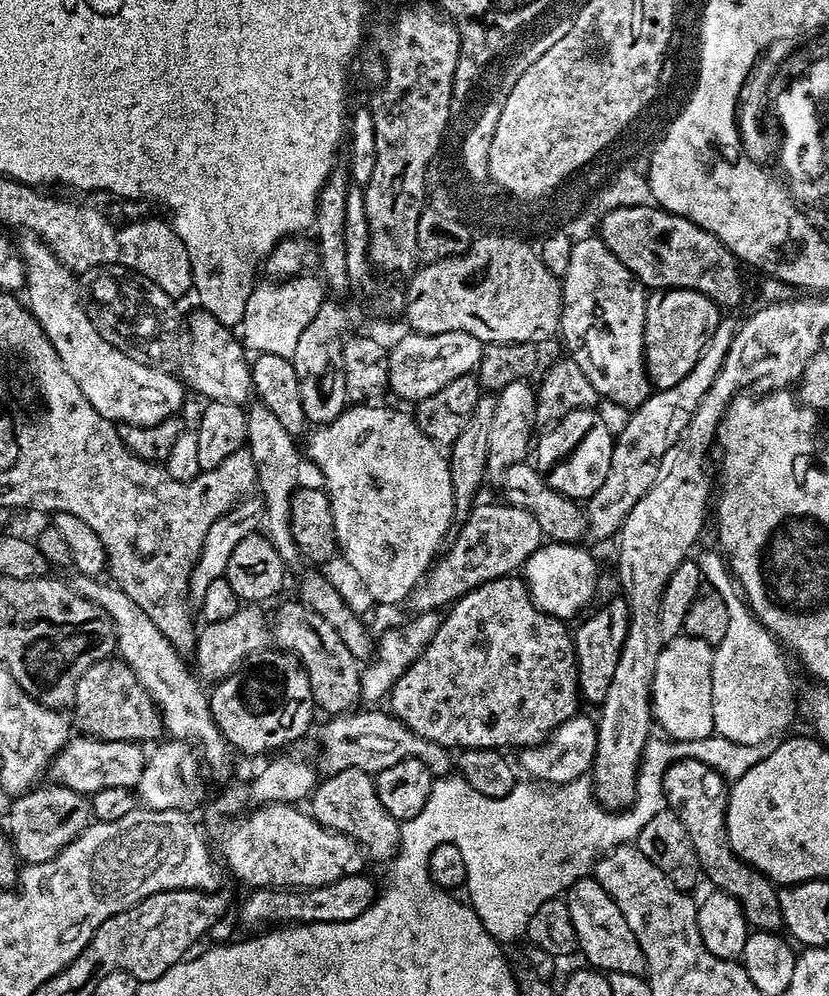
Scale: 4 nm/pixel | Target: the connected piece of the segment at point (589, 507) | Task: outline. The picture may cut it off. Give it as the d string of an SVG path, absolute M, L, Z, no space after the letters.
M721 319L720 325L714 330L714 334L708 339L708 345L702 350L698 362L678 382L678 386L661 388L653 391L651 396L646 398L636 408L631 409L628 421L624 424L621 432L617 431L612 446L612 457L610 458L610 470L602 486L594 495L586 500L586 515L588 518L587 539L608 540L619 533L622 522L626 522L626 514L634 510L638 498L654 486L654 478L658 478L658 466L662 466L662 458L674 442L686 430L694 410L698 410L698 402L702 402L702 394L710 390L714 378L718 378L718 370L722 370L722 362L732 345L732 339L736 336L737 321Z

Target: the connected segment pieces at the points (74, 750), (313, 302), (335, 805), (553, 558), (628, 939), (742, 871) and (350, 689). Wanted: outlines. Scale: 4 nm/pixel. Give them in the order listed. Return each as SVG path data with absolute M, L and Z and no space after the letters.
M83 734L69 739L65 748L59 752L50 765L50 776L55 783L64 784L67 788L91 794L106 790L110 786L122 786L135 789L142 778L146 763L146 752L135 740L97 740L94 736Z
M299 274L268 282L272 284L260 282L253 287L247 297L246 314L238 325L239 339L249 353L265 352L291 358L298 347L298 337L302 330L310 326L310 318L318 314L326 299L326 288L321 277L308 275Z
M346 768L341 772L325 775L316 785L310 797L310 814L322 826L334 832L345 832L353 836L369 857L376 860L391 861L400 844L401 821L395 820L382 804L378 796L376 782L371 772L358 768Z
M576 542L541 543L540 548L524 561L522 569L533 603L539 605L543 612L565 622L571 621L571 616L579 617L585 611L583 608L591 602L596 592L596 583L600 580L600 568L595 558L580 546Z
M595 878L577 881L566 892L566 903L570 910L570 919L574 922L574 934L579 951L591 967L607 974L634 974L644 976L648 971L646 958L642 954L642 946L638 946L638 938L634 938L634 930L622 918L622 910L618 910L618 902L610 898L610 894L602 888Z
M678 760L665 772L664 794L667 807L676 812L678 818L682 818L682 826L686 826L686 834L690 834L700 859L700 871L713 884L711 887L736 899L753 929L779 933L784 928L784 918L777 885L759 869L752 868L747 861L740 859L728 844L728 792L725 778L702 761Z
M293 598L284 604L280 605L276 616L272 618L272 632L277 645L285 651L291 651L300 658L301 663L304 665L308 672L308 677L311 682L312 696L317 702L317 707L321 711L328 711L329 715L339 715L353 709L361 699L360 697L360 683L362 664L361 661L354 658L342 638L338 635L338 630L330 625L330 622L312 607L305 604L304 601Z

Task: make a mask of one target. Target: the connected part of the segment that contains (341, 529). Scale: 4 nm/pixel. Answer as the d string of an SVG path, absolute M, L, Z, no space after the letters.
M374 402L353 403L344 409L341 416L334 418L334 422L319 425L313 431L316 433L312 437L310 437L311 435L307 437L309 440L306 456L307 459L309 456L320 467L320 472L324 475L322 484L332 503L336 542L342 556L344 552L349 566L360 575L361 582L368 587L368 592L374 599L381 600L384 604L396 604L399 600L400 603L407 601L408 597L412 595L412 591L425 579L426 573L432 568L441 551L440 543L443 542L444 535L447 534L448 527L451 526L452 520L454 521L456 516L456 503L454 502L454 490L452 489L447 455L416 425L415 419L409 413L407 416L404 412L395 412L392 408L379 408L378 405L370 403Z

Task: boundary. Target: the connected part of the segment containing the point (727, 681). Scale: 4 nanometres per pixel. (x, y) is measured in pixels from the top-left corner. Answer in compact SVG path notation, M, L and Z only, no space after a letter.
M739 591L724 592L724 601L728 607L726 638L715 645L713 654L713 714L715 733L725 736L733 742L759 744L772 736L779 736L783 728L798 712L798 692L792 689L792 676L788 673L788 664L780 653L777 637L773 636L752 613L748 601Z

